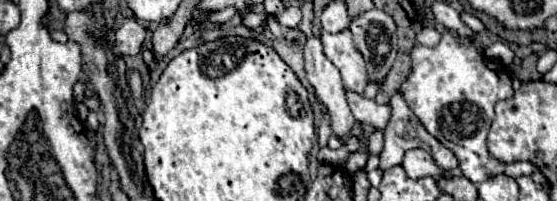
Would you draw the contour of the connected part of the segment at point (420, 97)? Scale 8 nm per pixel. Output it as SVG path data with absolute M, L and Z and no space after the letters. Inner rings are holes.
M446 31L442 41L436 47L414 47L412 51L412 73L400 89L408 107L416 113L422 125L434 135L442 145L452 149L460 161L464 177L472 183L482 183L488 177L506 173L510 177L532 175L536 165L530 161L518 163L500 163L496 161L486 147L486 137L490 123L494 121L494 105L500 99L510 99L512 79L508 71L494 61L486 59L474 45L462 45L454 33Z

